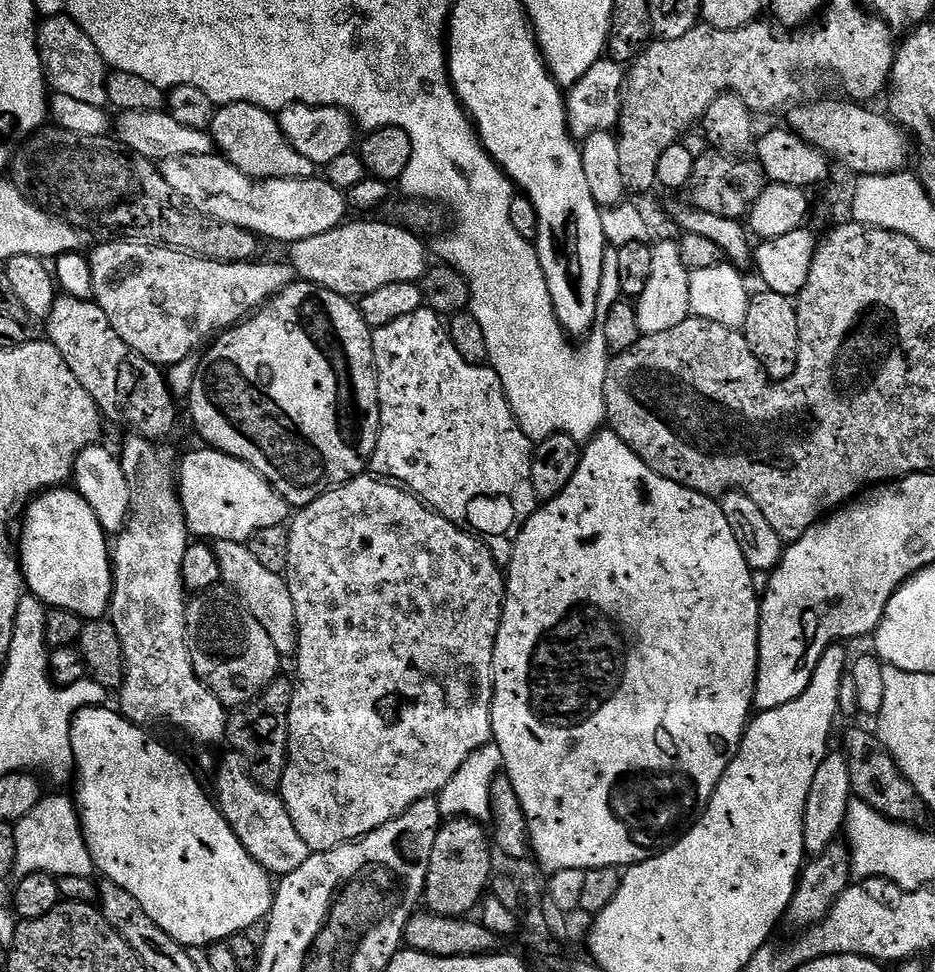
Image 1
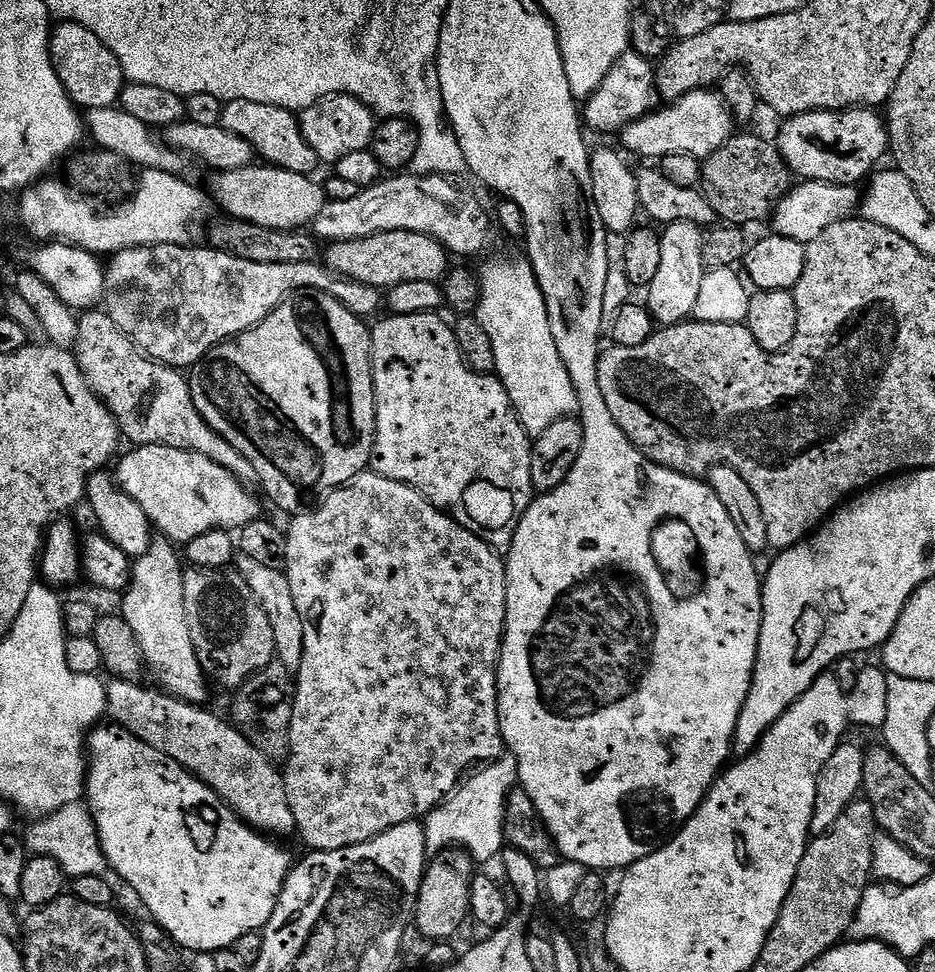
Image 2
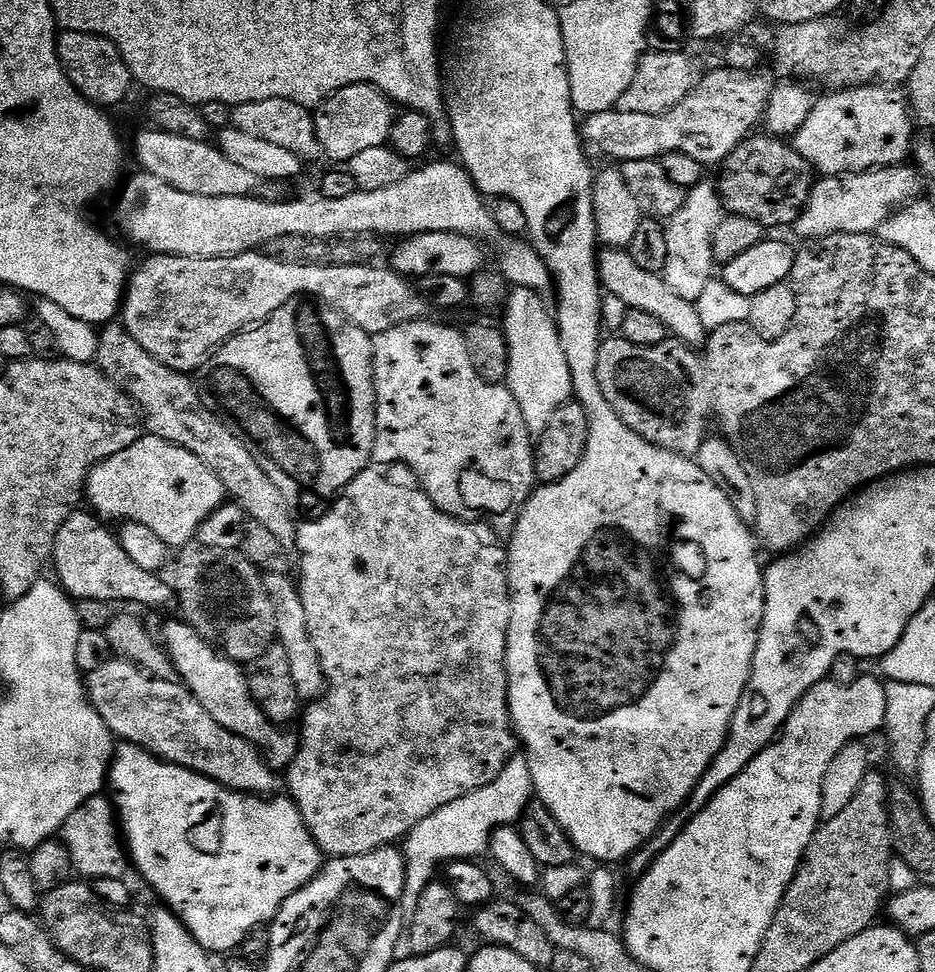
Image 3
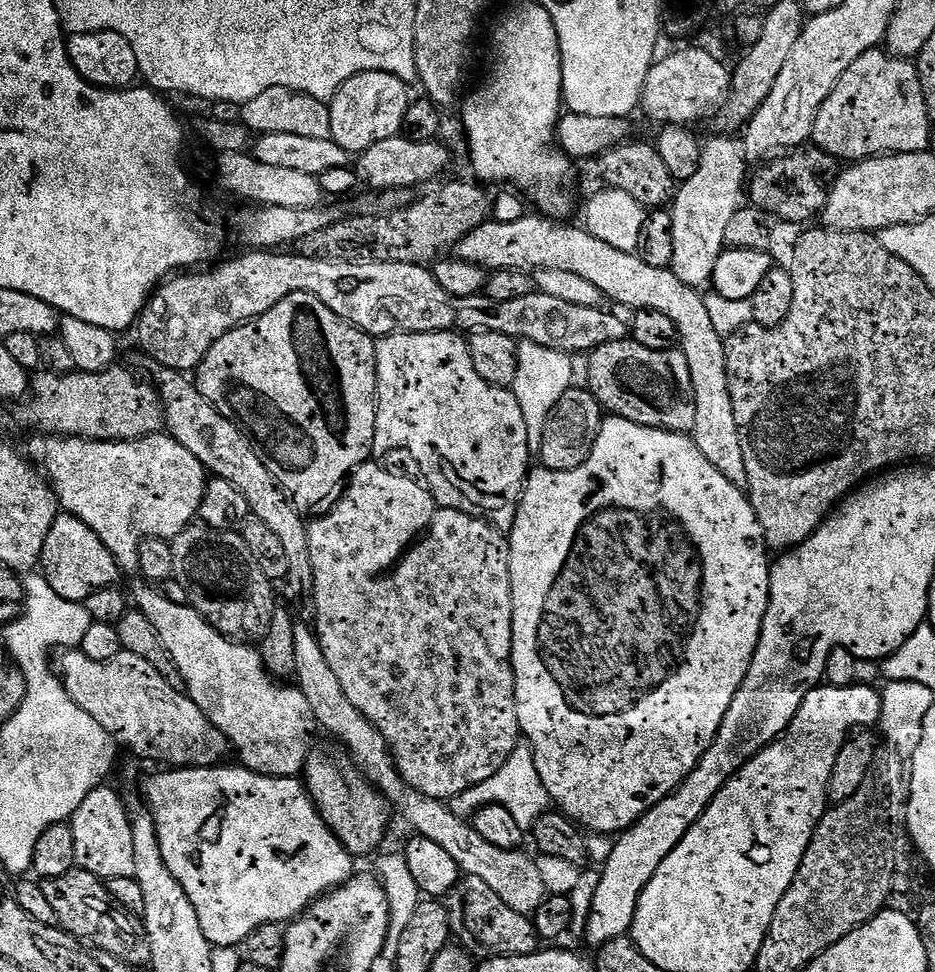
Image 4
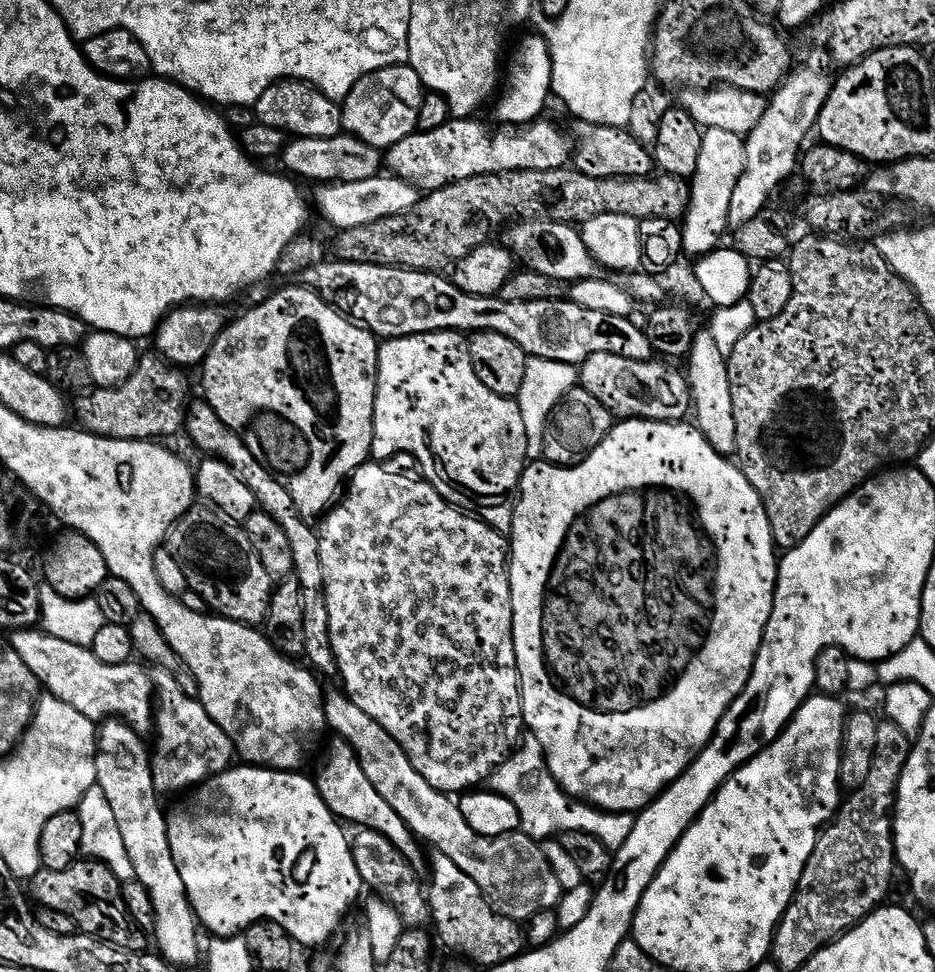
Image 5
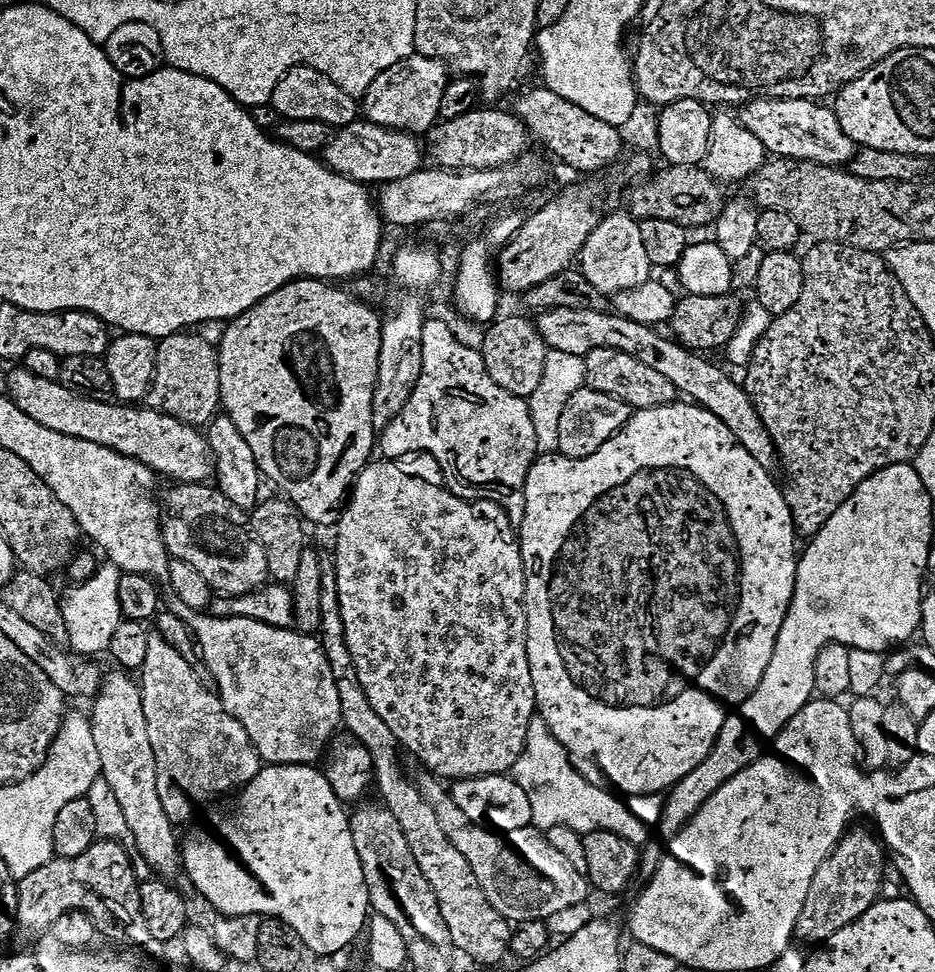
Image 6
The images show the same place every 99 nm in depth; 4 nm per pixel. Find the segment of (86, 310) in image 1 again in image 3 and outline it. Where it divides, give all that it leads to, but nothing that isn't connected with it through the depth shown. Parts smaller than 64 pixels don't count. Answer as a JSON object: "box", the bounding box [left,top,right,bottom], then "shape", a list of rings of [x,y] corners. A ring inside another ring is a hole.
{"box":[94,322,298,553],"shape":[[[109,322],[99,329],[99,333],[100,341],[94,363],[102,374],[106,374],[106,378],[115,382],[135,402],[136,407],[140,409],[147,435],[157,436],[174,446],[190,450],[190,454],[194,454],[202,463],[210,466],[214,474],[218,474],[218,478],[224,483],[225,493],[244,511],[249,520],[259,522],[265,530],[273,532],[281,540],[282,546],[286,546],[288,552],[295,553],[298,520],[292,517],[293,505],[288,504],[286,498],[282,498],[278,486],[274,486],[274,482],[270,482],[270,477],[264,473],[262,466],[254,462],[254,454],[250,454],[250,450],[246,450],[246,446],[242,446],[242,442],[238,442],[238,438],[234,438],[230,430],[226,430],[226,426],[215,414],[206,410],[193,377],[158,362],[158,358],[142,350],[142,346],[134,342],[134,338],[126,331],[123,323]]]}

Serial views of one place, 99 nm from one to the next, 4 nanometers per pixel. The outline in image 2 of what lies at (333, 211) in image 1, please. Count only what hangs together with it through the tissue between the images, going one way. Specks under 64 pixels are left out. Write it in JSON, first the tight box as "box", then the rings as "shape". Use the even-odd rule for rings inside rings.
{"box":[210,162,326,232],"shape":[[[264,162],[244,169],[230,170],[213,175],[210,196],[220,203],[225,217],[245,220],[254,226],[266,226],[270,230],[294,232],[304,230],[318,218],[326,203],[325,191],[315,184],[311,175],[292,173],[290,170],[271,167]]]}

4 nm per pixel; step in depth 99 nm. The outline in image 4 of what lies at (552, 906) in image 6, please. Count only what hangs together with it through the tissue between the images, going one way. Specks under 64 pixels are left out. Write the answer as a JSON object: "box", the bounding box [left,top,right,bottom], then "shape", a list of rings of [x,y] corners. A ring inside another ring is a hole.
{"box":[294,623,546,917],"shape":[[[297,623],[294,630],[294,673],[295,687],[306,694],[306,702],[310,702],[310,710],[314,710],[314,718],[321,729],[329,732],[333,741],[339,742],[350,753],[353,761],[364,773],[368,782],[404,815],[404,820],[413,829],[430,842],[438,842],[450,858],[459,866],[465,877],[477,876],[510,906],[510,910],[518,910],[518,914],[531,917],[538,910],[540,903],[546,899],[542,877],[538,874],[535,859],[527,856],[524,850],[494,846],[494,842],[486,842],[482,834],[465,817],[453,814],[451,807],[443,800],[435,800],[415,792],[409,787],[403,773],[396,765],[396,757],[392,749],[377,728],[365,718],[346,698],[346,690],[342,690],[338,678],[334,678],[334,670],[330,670],[330,662],[326,662],[326,654],[322,654],[320,639],[309,625]]]}

